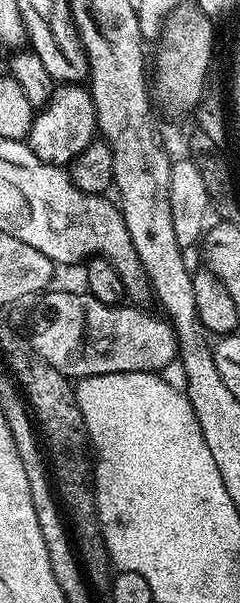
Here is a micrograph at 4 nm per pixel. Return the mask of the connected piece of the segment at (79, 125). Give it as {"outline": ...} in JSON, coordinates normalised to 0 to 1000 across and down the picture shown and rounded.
{"outline":[[[246,139],[221,149],[208,167],[146,189],[117,239],[167,265],[267,277],[367,245],[404,217],[379,153],[338,139]]]}

